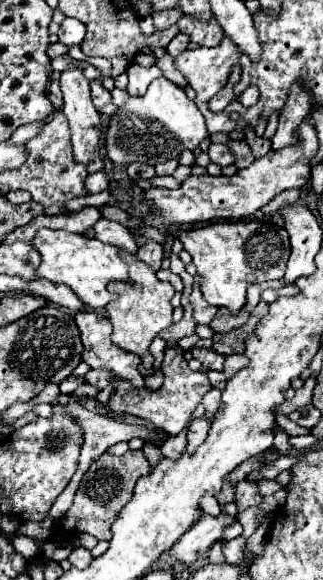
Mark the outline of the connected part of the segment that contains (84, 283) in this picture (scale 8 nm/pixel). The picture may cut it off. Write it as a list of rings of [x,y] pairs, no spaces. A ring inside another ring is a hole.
[[[41,229],[33,245],[41,253],[41,265],[37,267],[37,277],[49,279],[53,283],[63,283],[73,289],[73,293],[85,303],[89,309],[101,309],[109,303],[107,295],[107,283],[111,281],[129,281],[127,273],[127,263],[119,257],[119,249],[109,243],[101,243],[99,239],[87,239],[77,233],[69,231],[51,231],[51,229]]]

